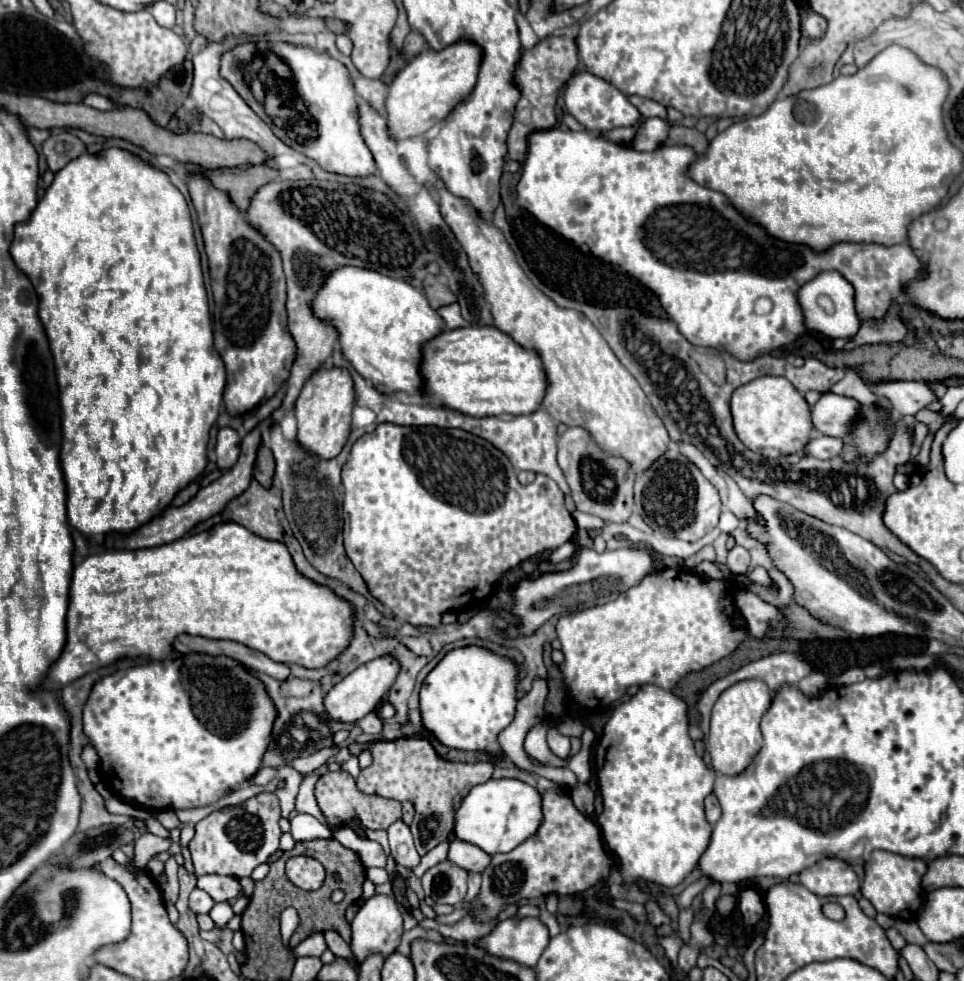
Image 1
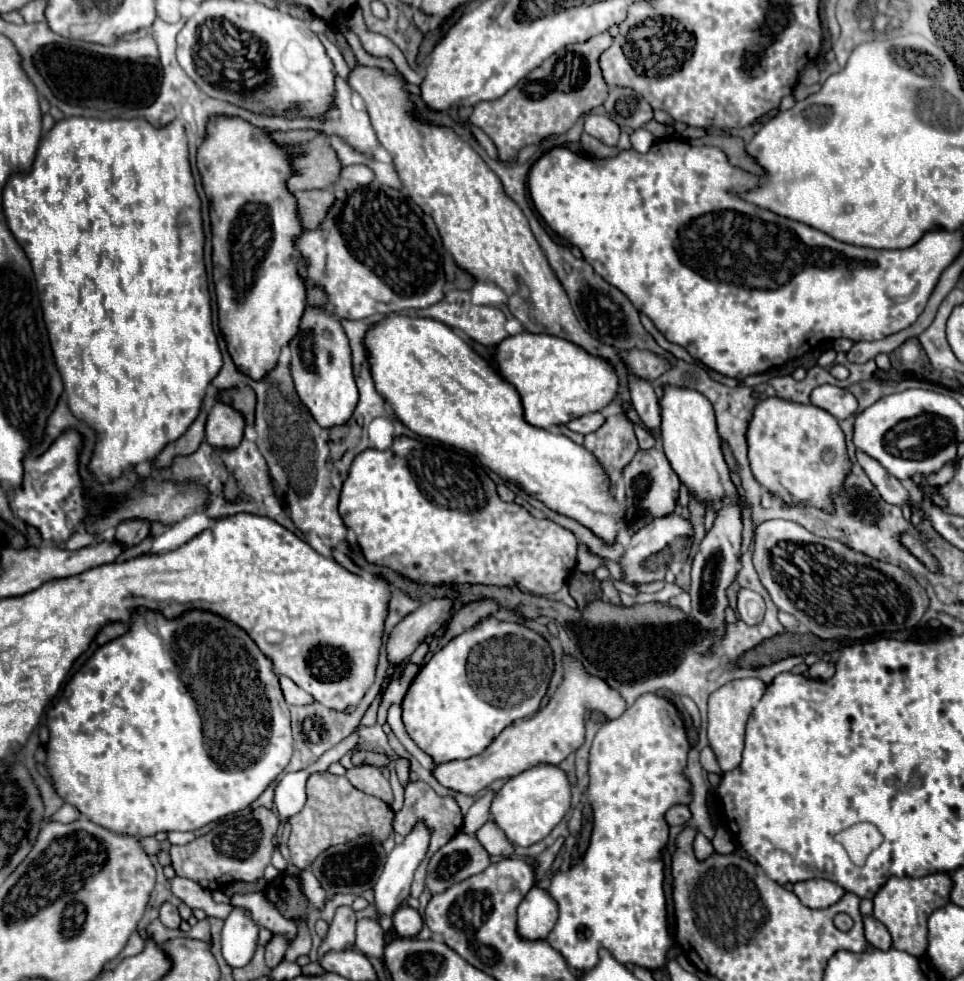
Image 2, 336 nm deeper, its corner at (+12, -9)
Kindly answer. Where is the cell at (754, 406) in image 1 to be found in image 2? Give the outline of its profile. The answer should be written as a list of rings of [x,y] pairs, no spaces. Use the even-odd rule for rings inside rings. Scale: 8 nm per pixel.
[[[777,396],[765,398],[753,410],[747,426],[747,446],[753,476],[787,506],[833,510],[831,492],[843,488],[851,464],[845,452],[845,434],[829,412],[813,404],[789,402]]]

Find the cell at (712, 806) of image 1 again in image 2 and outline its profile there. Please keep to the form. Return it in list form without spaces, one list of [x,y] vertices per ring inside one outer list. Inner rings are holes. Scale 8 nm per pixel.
[[[679,804],[679,806],[673,806],[673,808],[667,812],[665,818],[667,818],[669,826],[685,826],[685,824],[691,820],[691,810],[689,810],[689,806]]]

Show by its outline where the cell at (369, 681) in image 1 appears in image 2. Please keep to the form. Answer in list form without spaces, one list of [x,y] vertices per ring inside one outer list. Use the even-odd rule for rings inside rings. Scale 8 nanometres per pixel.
[[[429,600],[421,604],[413,614],[405,616],[389,634],[387,640],[387,662],[389,666],[401,666],[415,648],[431,634],[435,634],[443,622],[447,622],[453,602],[443,600]]]

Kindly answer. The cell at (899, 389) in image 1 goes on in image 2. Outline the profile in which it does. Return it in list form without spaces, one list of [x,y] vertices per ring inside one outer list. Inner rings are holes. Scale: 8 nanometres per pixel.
[[[831,384],[817,386],[811,392],[811,404],[827,410],[837,420],[845,420],[845,418],[853,416],[859,408],[857,398],[849,390],[839,388],[839,386],[831,386]]]

